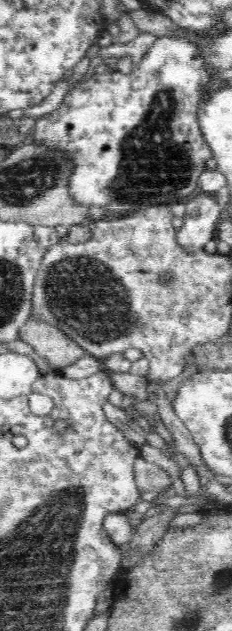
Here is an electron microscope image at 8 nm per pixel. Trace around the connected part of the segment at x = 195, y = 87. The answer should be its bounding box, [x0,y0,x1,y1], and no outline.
[32,36,213,217]

